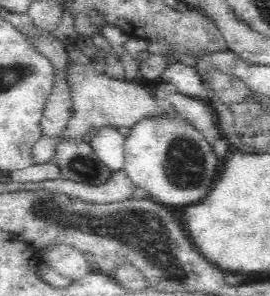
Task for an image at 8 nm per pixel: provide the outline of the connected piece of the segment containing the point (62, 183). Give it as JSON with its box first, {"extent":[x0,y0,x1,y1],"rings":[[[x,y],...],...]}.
{"extent":[19,171,135,203],"rings":[[[125,171],[111,173],[109,181],[101,181],[101,185],[81,185],[65,179],[47,179],[41,183],[25,183],[19,187],[19,191],[53,191],[53,193],[63,193],[67,197],[77,197],[85,203],[119,203],[127,201],[135,193],[135,185],[129,179]]]}

